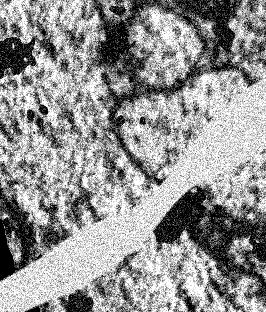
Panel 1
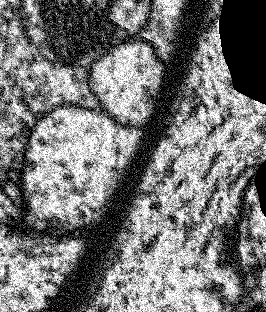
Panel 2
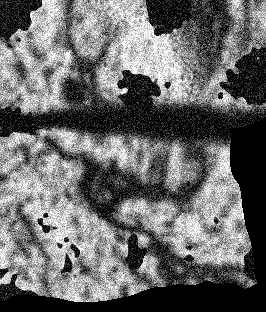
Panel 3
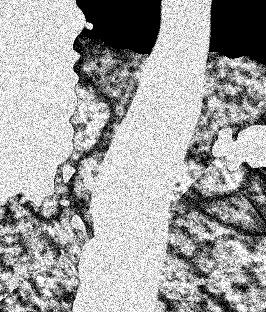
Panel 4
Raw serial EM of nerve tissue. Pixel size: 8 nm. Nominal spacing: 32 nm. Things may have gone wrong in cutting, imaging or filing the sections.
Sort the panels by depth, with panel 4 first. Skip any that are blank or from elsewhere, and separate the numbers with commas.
4, 1, 3, 2

